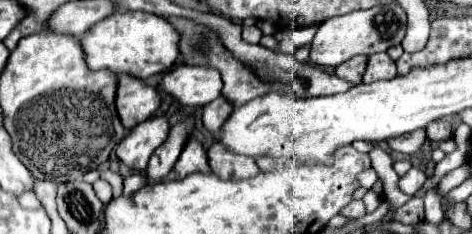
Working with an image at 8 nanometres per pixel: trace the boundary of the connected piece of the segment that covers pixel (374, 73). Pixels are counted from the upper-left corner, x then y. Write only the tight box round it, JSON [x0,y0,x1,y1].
[363,52,397,82]

